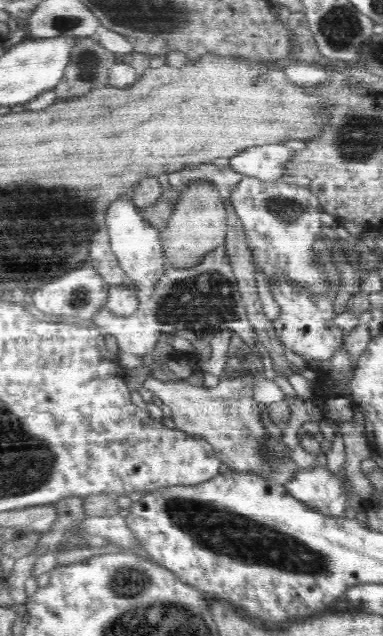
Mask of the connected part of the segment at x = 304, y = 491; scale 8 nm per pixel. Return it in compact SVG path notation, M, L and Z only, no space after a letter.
M327 467L298 469L285 488L293 498L322 515L344 517L349 508L342 480Z

